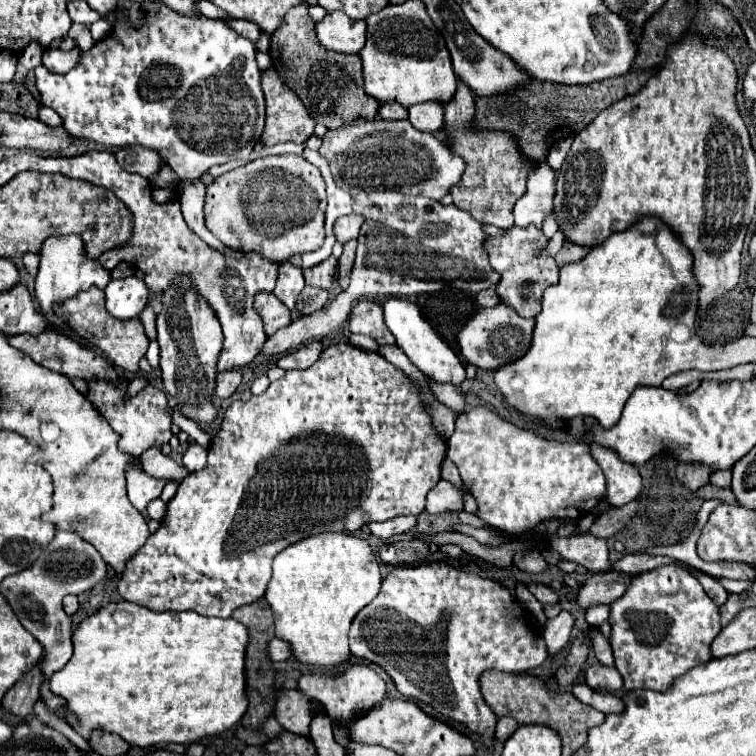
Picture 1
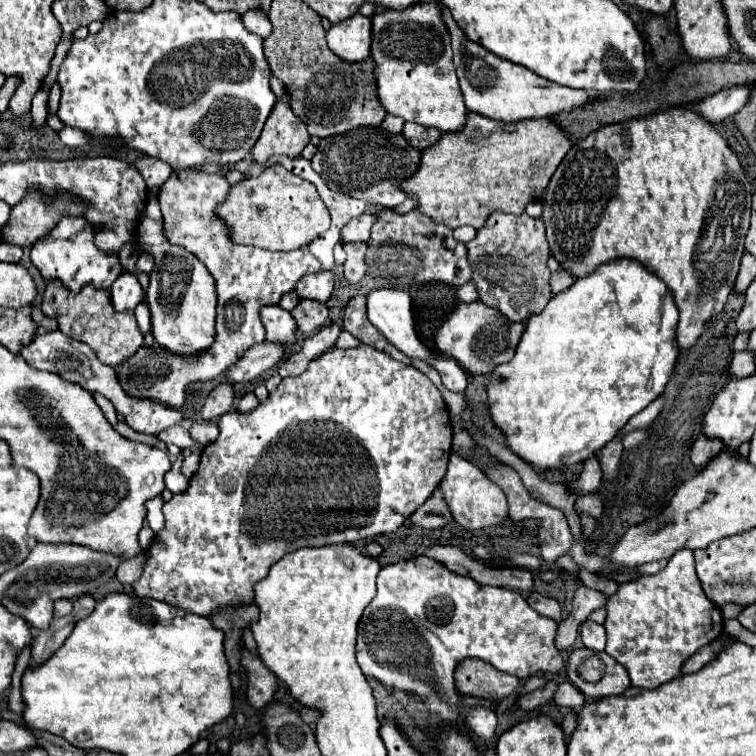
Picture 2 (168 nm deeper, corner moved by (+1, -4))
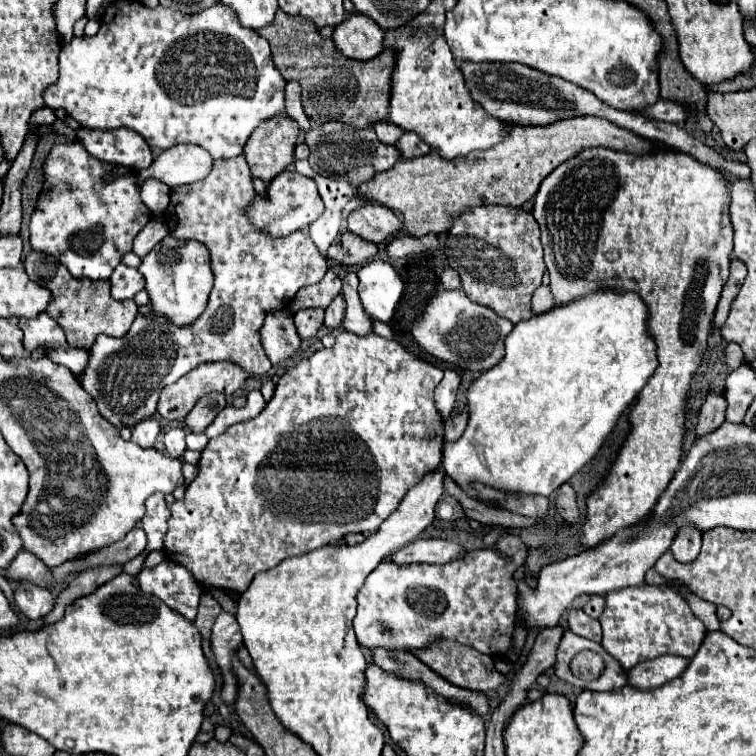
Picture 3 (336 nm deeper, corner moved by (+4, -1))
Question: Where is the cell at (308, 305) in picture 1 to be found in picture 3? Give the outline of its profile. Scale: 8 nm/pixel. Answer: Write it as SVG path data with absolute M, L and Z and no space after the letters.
M300 310L294 314L294 324L300 334L300 338L312 338L322 328L324 322L324 310Z

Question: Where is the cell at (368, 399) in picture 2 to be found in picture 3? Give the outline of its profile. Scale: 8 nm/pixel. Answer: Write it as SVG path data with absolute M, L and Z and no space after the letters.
M346 330L338 332L336 344L332 348L322 348L314 352L310 358L302 360L298 366L290 368L288 372L282 374L282 378L276 384L276 392L272 400L266 404L266 408L252 420L232 424L222 436L212 438L202 452L202 458L198 462L198 478L186 486L186 498L182 502L174 502L170 506L172 518L168 522L168 532L164 538L164 550L166 556L172 558L174 562L186 566L198 584L202 586L216 586L216 588L230 588L234 592L244 592L252 578L258 572L270 570L278 566L282 560L308 554L324 544L336 542L346 534L352 532L362 532L362 534L374 534L380 524L398 508L402 502L404 494L418 484L418 480L434 470L442 462L442 446L444 446L444 420L440 418L436 406L434 406L434 388L442 380L444 372L410 354L402 344L396 340L382 338L378 334L368 334L368 336L356 336Z

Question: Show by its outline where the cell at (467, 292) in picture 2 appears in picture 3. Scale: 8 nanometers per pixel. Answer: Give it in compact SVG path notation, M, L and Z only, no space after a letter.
M444 268L442 274L440 274L440 284L448 290L454 290L454 288L460 288L460 278L458 278L458 272L456 270L450 270L450 268Z

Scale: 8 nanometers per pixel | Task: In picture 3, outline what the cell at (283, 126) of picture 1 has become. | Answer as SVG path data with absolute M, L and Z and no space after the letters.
M278 118L263 122L246 142L246 162L250 166L252 178L260 178L266 186L276 174L284 172L294 164L294 146L298 138L298 126L286 122L288 118Z

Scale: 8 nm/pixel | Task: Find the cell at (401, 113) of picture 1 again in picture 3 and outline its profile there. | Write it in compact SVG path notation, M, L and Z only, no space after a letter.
M376 122L374 130L376 130L378 140L388 146L394 146L398 142L398 138L404 134L404 130L400 126L394 126L392 122Z

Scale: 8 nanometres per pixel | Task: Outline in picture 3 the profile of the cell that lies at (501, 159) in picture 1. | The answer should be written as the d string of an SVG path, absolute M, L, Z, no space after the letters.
M580 116L534 128L514 126L506 142L500 142L492 150L484 152L480 166L454 166L454 162L442 162L442 158L438 158L432 150L422 158L414 158L414 162L398 160L390 170L374 174L374 178L356 190L356 196L400 212L404 226L412 236L420 238L426 234L440 234L450 230L450 222L464 208L488 204L522 206L534 198L540 182L554 168L576 156L580 150L594 146L630 154L650 154L656 148L662 148L652 140L596 116Z

